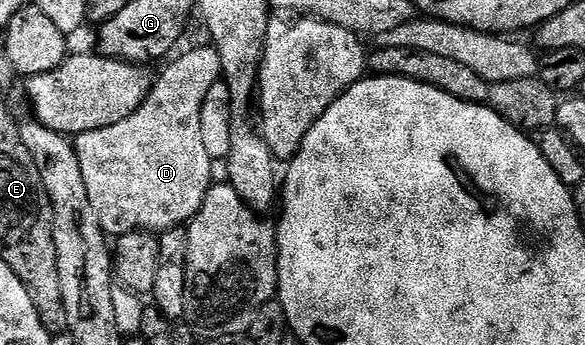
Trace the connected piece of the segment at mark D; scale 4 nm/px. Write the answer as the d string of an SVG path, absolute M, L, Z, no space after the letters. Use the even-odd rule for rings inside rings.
M213 45L198 46L195 50L186 50L162 75L157 75L156 81L150 87L149 96L142 101L142 107L132 116L120 120L120 124L111 124L99 130L84 132L73 139L74 151L80 160L80 172L84 174L84 188L88 190L88 200L92 203L92 212L96 212L96 220L100 220L100 228L107 236L117 236L127 234L133 230L145 230L147 232L161 232L163 230L172 230L182 228L189 223L191 218L197 216L200 208L204 204L204 196L211 188L214 174L215 163L208 156L208 148L204 148L204 139L200 132L200 112L204 100L208 96L208 88L216 84L222 77L222 64L220 56Z

